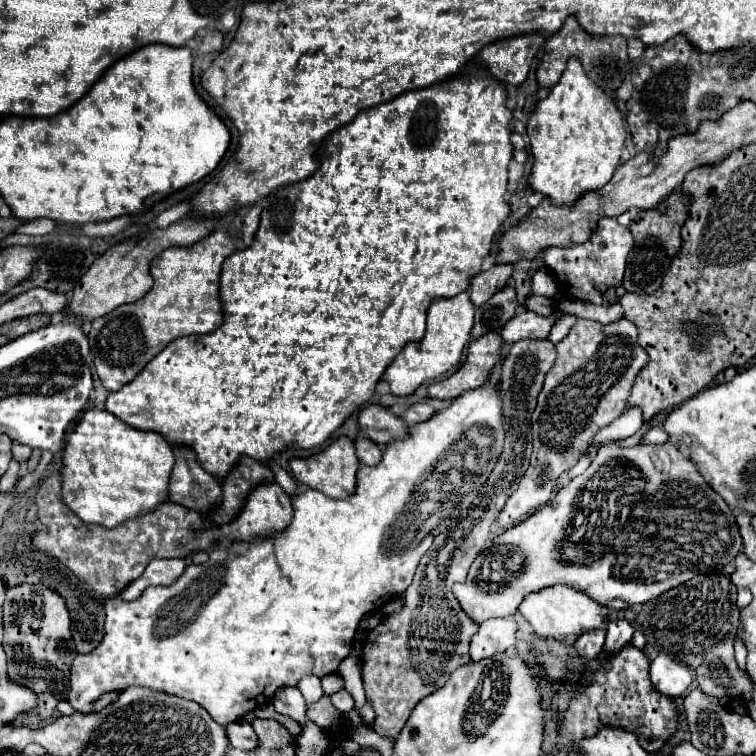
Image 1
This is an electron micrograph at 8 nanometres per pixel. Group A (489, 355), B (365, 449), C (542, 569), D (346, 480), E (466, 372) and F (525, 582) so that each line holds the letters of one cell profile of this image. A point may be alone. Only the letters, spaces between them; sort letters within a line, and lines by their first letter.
A E
B
C F
D

